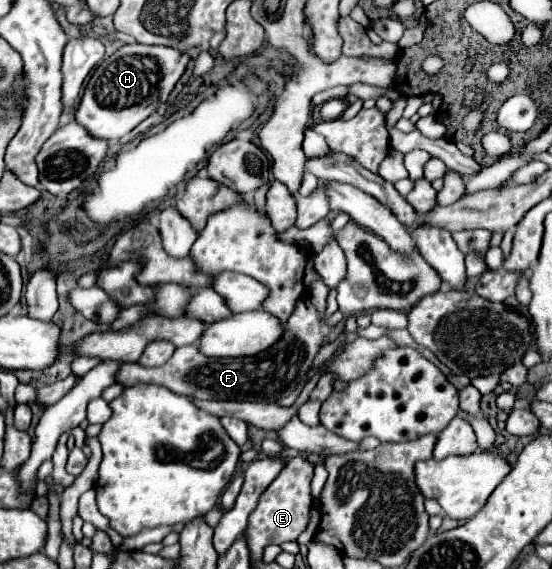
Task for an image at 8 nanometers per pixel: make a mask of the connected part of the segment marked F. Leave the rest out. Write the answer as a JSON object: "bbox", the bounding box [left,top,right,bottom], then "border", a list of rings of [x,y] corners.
{"bbox":[118,300,324,402],"border":[[[300,300],[296,312],[284,324],[282,338],[272,348],[246,358],[206,358],[198,352],[198,344],[176,348],[172,358],[158,368],[144,368],[138,364],[124,364],[118,382],[134,386],[138,382],[160,384],[176,394],[196,396],[200,400],[248,400],[248,402],[276,402],[294,392],[298,382],[310,370],[318,350],[324,344],[324,330],[316,308],[308,300]]]}

